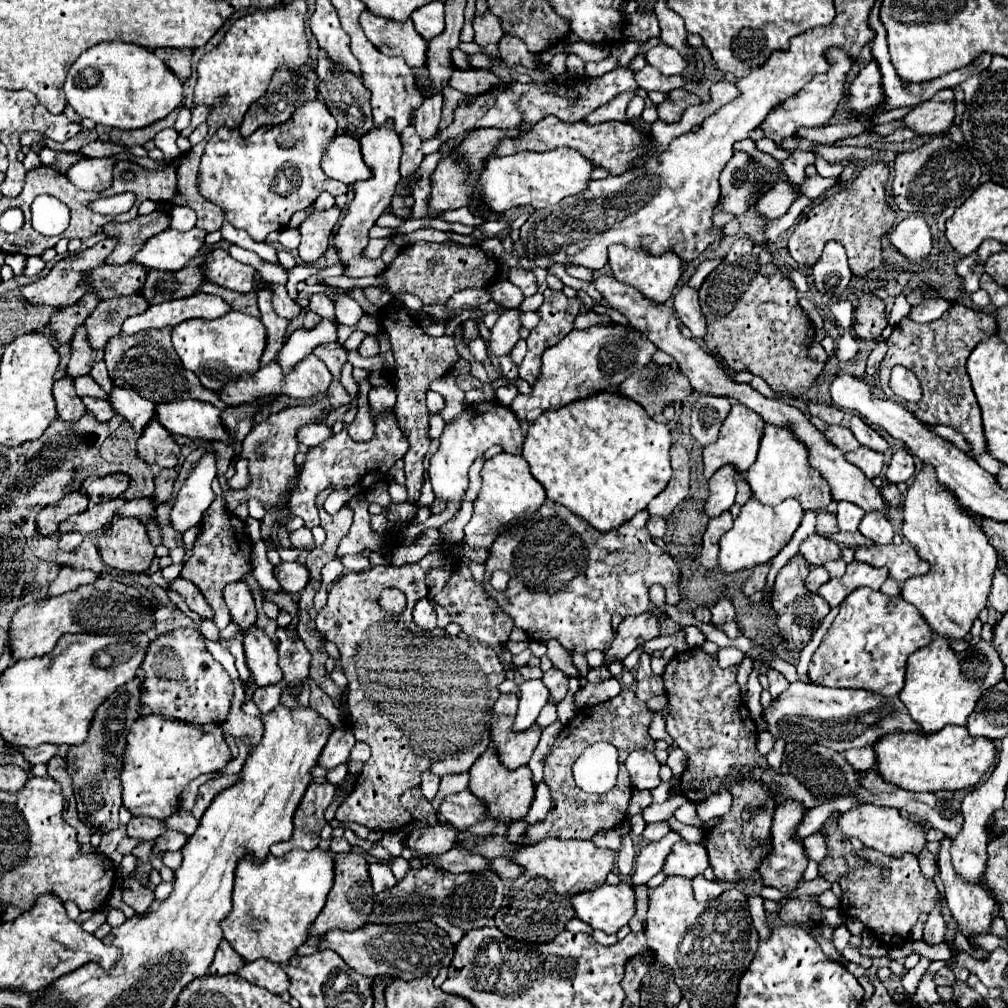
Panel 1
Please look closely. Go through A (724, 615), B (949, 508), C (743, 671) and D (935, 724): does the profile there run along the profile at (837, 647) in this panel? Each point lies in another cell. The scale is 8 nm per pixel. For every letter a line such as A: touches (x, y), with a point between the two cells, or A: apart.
A: apart
B: touches (919, 613)
C: apart
D: touches (906, 662)

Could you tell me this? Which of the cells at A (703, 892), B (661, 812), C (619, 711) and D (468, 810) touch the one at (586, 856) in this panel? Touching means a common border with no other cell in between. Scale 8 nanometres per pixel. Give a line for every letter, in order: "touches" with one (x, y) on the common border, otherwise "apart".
A: apart
B: apart
C: touches (559, 839)
D: apart

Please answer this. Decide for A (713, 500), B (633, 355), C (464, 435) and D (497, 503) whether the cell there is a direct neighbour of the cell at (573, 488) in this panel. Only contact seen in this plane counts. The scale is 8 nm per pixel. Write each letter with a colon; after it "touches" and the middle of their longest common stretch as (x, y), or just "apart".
A: apart
B: touches (566, 405)
C: touches (522, 444)
D: touches (534, 476)

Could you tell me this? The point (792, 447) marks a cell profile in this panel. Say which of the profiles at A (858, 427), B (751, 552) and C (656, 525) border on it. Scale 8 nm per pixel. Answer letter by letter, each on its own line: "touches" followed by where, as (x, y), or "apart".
A: apart
B: touches (780, 502)
C: apart

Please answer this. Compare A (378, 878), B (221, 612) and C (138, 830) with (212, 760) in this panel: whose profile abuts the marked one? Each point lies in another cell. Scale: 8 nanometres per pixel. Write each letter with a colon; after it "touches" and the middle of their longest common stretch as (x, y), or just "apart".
A: apart
B: apart
C: touches (149, 816)

